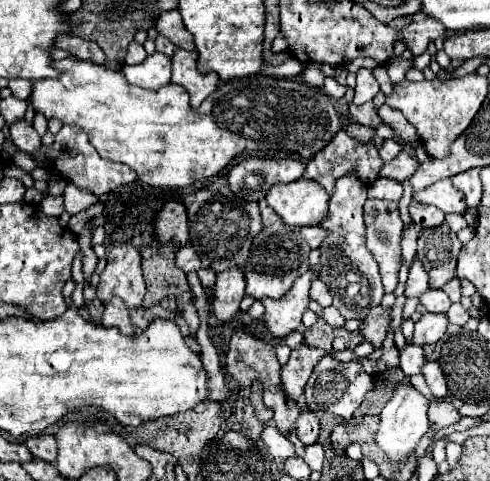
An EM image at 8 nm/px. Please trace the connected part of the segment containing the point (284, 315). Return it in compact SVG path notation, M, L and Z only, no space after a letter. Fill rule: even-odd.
M314 269L306 271L306 275L300 275L290 291L280 299L262 299L262 305L266 307L262 323L272 337L284 339L302 325L302 313L308 309L308 291L314 275Z

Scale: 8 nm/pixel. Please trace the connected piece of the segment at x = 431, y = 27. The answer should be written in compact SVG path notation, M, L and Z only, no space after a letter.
M424 19L424 21L414 22L404 27L402 31L394 31L394 39L402 39L412 54L418 56L426 51L428 43L436 41L444 33L446 29L442 27L442 23Z

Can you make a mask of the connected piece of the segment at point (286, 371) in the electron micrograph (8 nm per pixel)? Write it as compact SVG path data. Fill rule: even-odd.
M302 343L300 347L292 349L288 363L282 367L282 391L286 395L286 399L290 399L292 403L298 403L304 387L312 375L314 365L326 355L326 351L310 347L306 343Z

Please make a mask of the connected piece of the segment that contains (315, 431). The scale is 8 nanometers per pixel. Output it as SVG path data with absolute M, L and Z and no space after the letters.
M300 413L298 421L296 421L296 435L304 445L312 445L318 441L320 435L320 425L318 425L318 417L314 413Z

